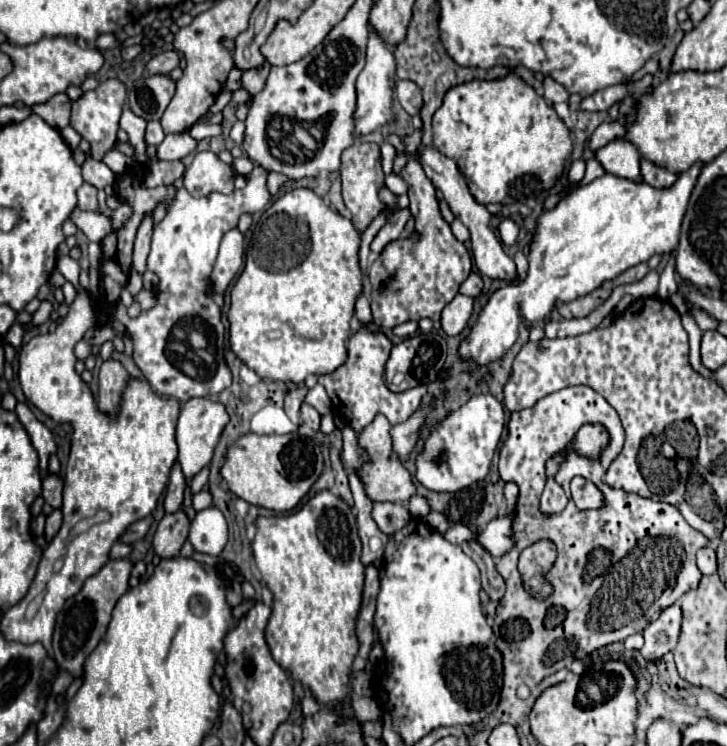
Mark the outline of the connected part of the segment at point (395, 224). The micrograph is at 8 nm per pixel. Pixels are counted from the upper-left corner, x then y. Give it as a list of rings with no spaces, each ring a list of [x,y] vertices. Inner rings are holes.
[[[399,208],[399,210],[387,220],[387,224],[377,232],[377,236],[375,236],[373,242],[371,242],[371,250],[373,250],[373,252],[381,252],[389,242],[397,240],[397,238],[401,236],[401,232],[403,232],[403,228],[405,228],[405,224],[407,224],[409,218],[411,218],[409,208]]]

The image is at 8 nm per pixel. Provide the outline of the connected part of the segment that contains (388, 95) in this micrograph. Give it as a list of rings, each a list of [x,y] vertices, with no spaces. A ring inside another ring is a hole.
[[[369,34],[367,44],[367,62],[365,68],[357,76],[357,106],[355,106],[355,136],[371,134],[373,130],[381,128],[389,120],[393,120],[393,86],[395,86],[395,58],[391,48],[375,34]]]

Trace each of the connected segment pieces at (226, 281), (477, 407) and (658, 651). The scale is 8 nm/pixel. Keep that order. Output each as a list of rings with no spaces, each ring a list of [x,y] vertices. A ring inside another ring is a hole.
[[[235,228],[223,236],[219,256],[215,262],[215,270],[211,274],[213,282],[213,292],[215,294],[225,294],[229,288],[231,280],[237,276],[244,264],[245,240],[244,235]]]
[[[475,394],[459,410],[449,412],[439,420],[430,436],[425,440],[425,448],[415,456],[415,478],[433,492],[457,492],[483,480],[489,474],[493,454],[501,442],[505,430],[505,410],[503,404],[493,394]],[[445,454],[443,462],[435,464],[435,458]]]
[[[673,604],[665,608],[661,616],[645,628],[643,632],[645,644],[641,648],[641,654],[647,660],[655,660],[671,652],[677,644],[679,628],[681,628],[681,608],[679,604]]]

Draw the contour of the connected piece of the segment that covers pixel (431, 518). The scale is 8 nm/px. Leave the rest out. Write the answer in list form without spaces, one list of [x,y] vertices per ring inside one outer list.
[[[429,512],[429,514],[425,516],[425,522],[427,522],[435,532],[441,532],[441,534],[449,528],[447,518],[445,518],[443,514],[439,514],[439,512]]]

